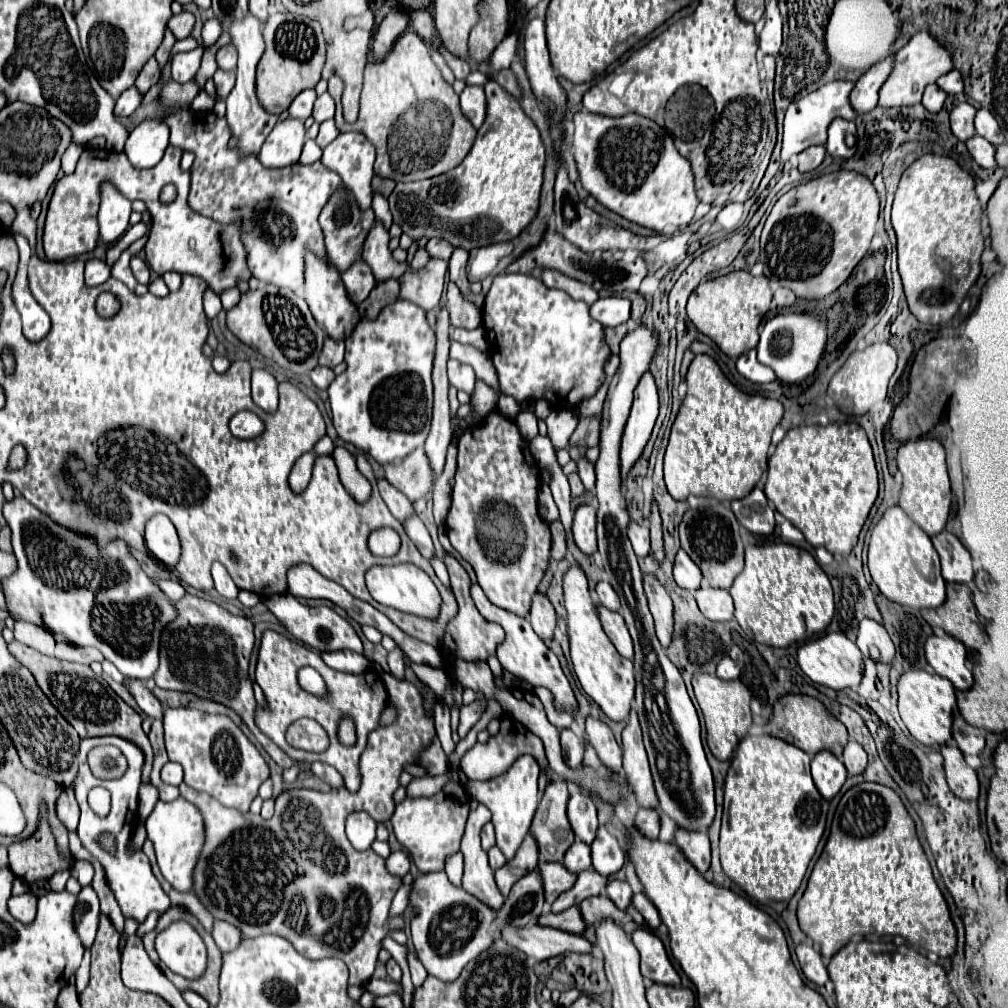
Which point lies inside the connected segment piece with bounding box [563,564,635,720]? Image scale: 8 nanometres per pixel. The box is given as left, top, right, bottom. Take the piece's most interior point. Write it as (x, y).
(607, 677)

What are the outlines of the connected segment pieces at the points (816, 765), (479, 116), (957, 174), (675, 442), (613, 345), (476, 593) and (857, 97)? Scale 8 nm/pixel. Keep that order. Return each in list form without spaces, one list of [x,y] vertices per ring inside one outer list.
[[[817,752],[811,760],[811,774],[817,790],[825,800],[831,800],[843,786],[847,778],[847,770],[839,758],[831,752]]]
[[[467,86],[461,94],[461,110],[469,118],[469,122],[479,130],[487,116],[485,90],[481,86]]]
[[[947,156],[917,158],[901,176],[891,224],[897,234],[899,274],[909,310],[925,324],[951,320],[981,272],[981,204],[973,190],[973,176]]]
[[[697,354],[687,372],[687,396],[673,422],[665,452],[665,484],[675,500],[689,494],[717,500],[745,498],[767,468],[771,432],[781,422],[779,400],[739,392],[707,354]]]
[[[621,324],[615,328],[605,328],[605,340],[613,354],[619,354],[619,342],[623,340],[625,334],[627,334],[627,324]]]
[[[473,584],[471,586],[471,598],[479,610],[479,614],[489,620],[489,622],[495,622],[499,624],[503,630],[505,630],[505,640],[497,646],[497,658],[501,662],[501,666],[521,678],[525,678],[531,686],[545,686],[553,692],[555,696],[555,702],[557,702],[557,708],[567,708],[569,712],[577,706],[577,700],[573,696],[573,690],[571,690],[571,684],[567,680],[567,676],[563,674],[561,666],[559,666],[559,660],[557,656],[543,644],[543,640],[533,632],[529,620],[525,618],[519,618],[515,616],[513,612],[507,612],[503,608],[497,608],[495,604],[491,604],[485,596],[483,596],[483,590],[481,586]]]
[[[893,56],[885,58],[883,62],[875,64],[871,70],[867,70],[855,84],[849,100],[857,114],[871,112],[877,106],[877,92],[881,88],[881,82],[887,80],[893,66]]]

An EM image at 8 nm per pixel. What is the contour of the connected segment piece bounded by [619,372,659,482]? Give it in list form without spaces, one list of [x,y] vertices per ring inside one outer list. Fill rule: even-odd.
[[[647,372],[639,386],[635,388],[635,402],[629,414],[629,420],[623,430],[621,438],[621,480],[625,482],[631,468],[637,464],[637,460],[643,454],[643,448],[647,446],[651,438],[651,430],[655,426],[659,414],[659,398],[657,388],[651,372]]]

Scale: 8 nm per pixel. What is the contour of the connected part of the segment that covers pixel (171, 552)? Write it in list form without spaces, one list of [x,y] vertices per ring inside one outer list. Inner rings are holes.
[[[153,516],[145,526],[145,542],[149,552],[163,562],[167,568],[173,568],[181,554],[181,544],[175,526],[163,516]]]

